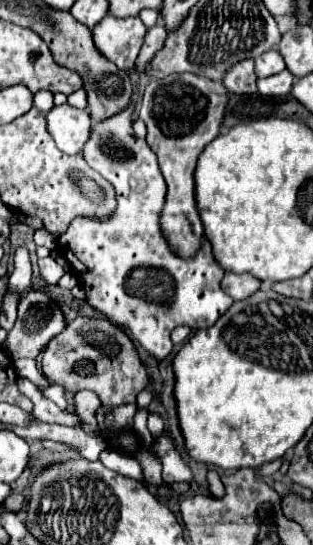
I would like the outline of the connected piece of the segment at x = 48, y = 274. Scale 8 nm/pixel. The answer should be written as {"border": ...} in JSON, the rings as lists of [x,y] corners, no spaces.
{"border":[[[50,255],[44,259],[38,259],[38,267],[40,267],[42,279],[48,283],[58,283],[58,279],[64,275],[64,269]]]}

